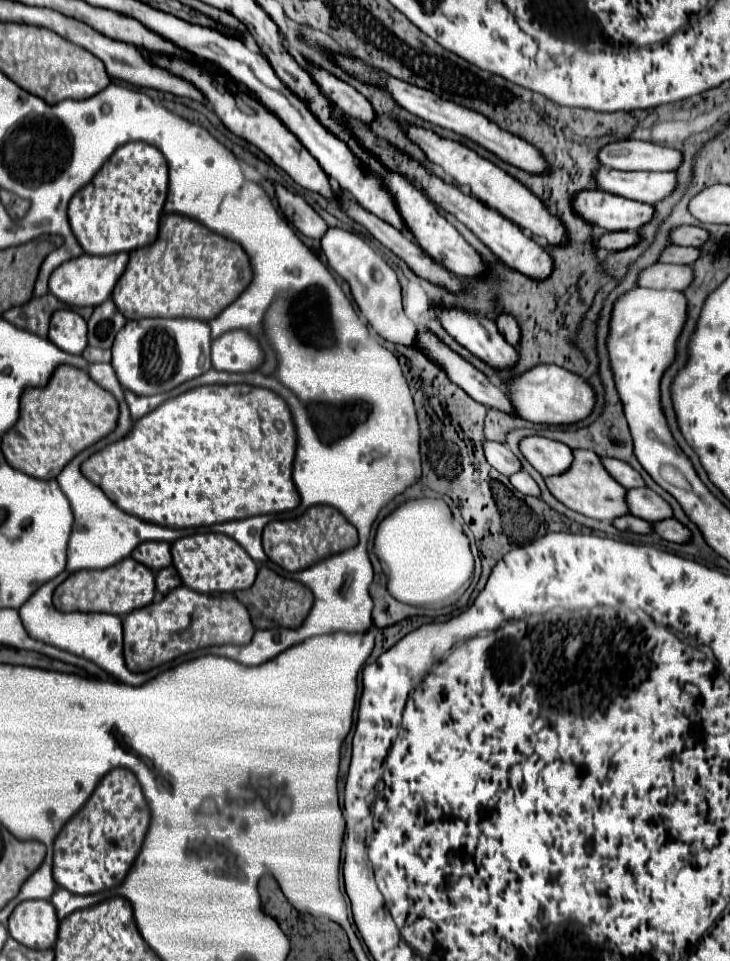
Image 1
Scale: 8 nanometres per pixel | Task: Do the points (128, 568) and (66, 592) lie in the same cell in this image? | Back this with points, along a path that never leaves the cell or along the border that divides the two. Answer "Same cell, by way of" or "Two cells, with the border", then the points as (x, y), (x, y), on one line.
Same cell, by way of (97, 580)

